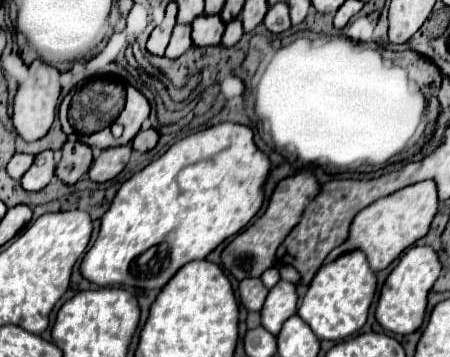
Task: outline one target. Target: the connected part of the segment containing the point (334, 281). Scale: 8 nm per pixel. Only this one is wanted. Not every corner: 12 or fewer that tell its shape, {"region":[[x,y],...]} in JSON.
{"region":[[362,251],[318,269],[298,317],[342,341],[368,317],[376,275]]}

